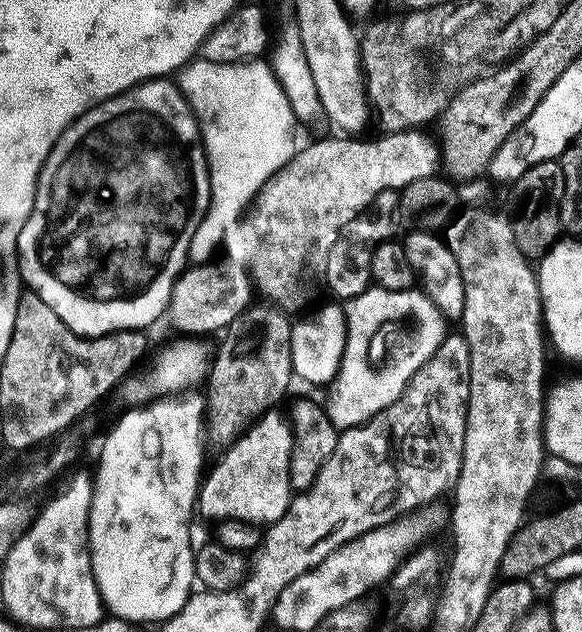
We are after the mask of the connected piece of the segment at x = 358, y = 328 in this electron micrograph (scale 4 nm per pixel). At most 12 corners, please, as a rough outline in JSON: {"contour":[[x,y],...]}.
{"contour":[[421,290],[345,304],[325,411],[359,427],[402,396],[447,320]]}

